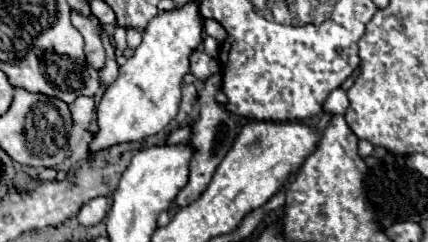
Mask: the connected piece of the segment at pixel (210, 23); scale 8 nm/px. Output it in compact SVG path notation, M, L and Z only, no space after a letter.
M206 20L204 22L204 30L206 30L206 34L208 36L212 36L212 38L216 38L216 40L226 40L226 30L220 26L220 22L216 22L216 20Z

